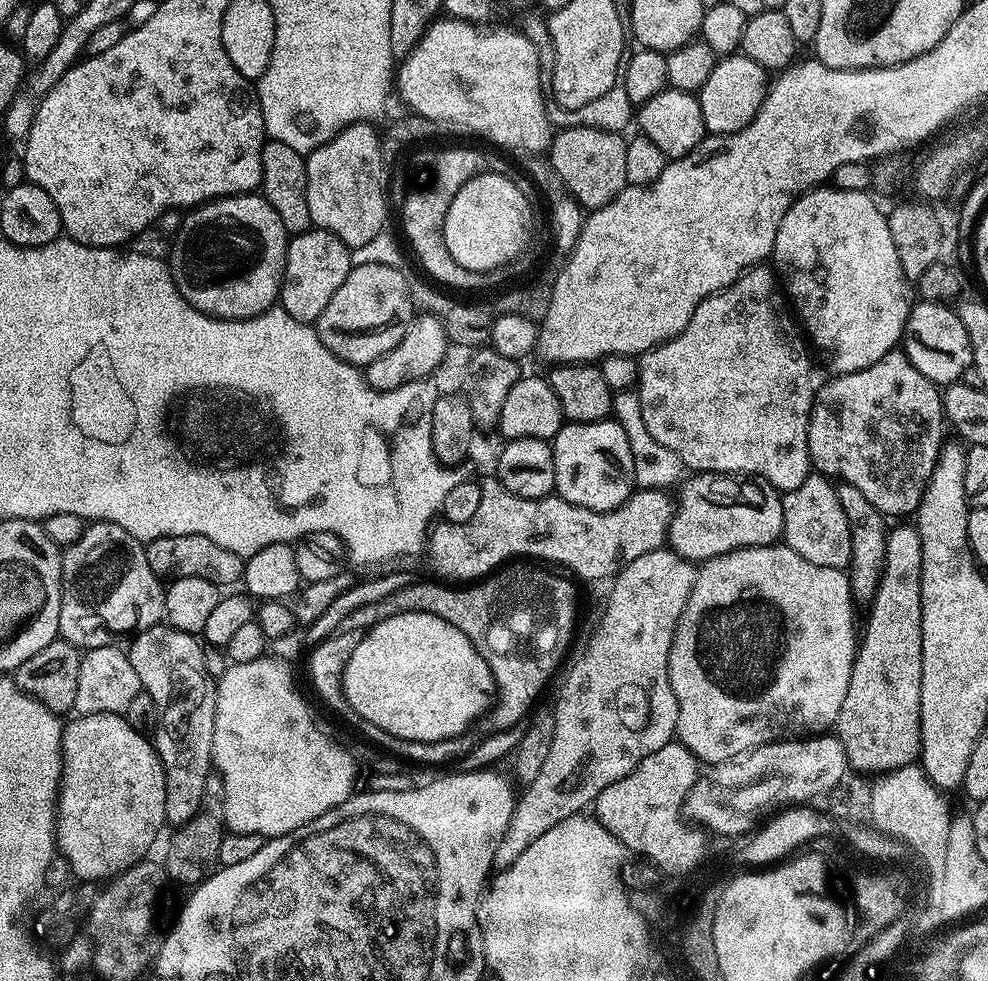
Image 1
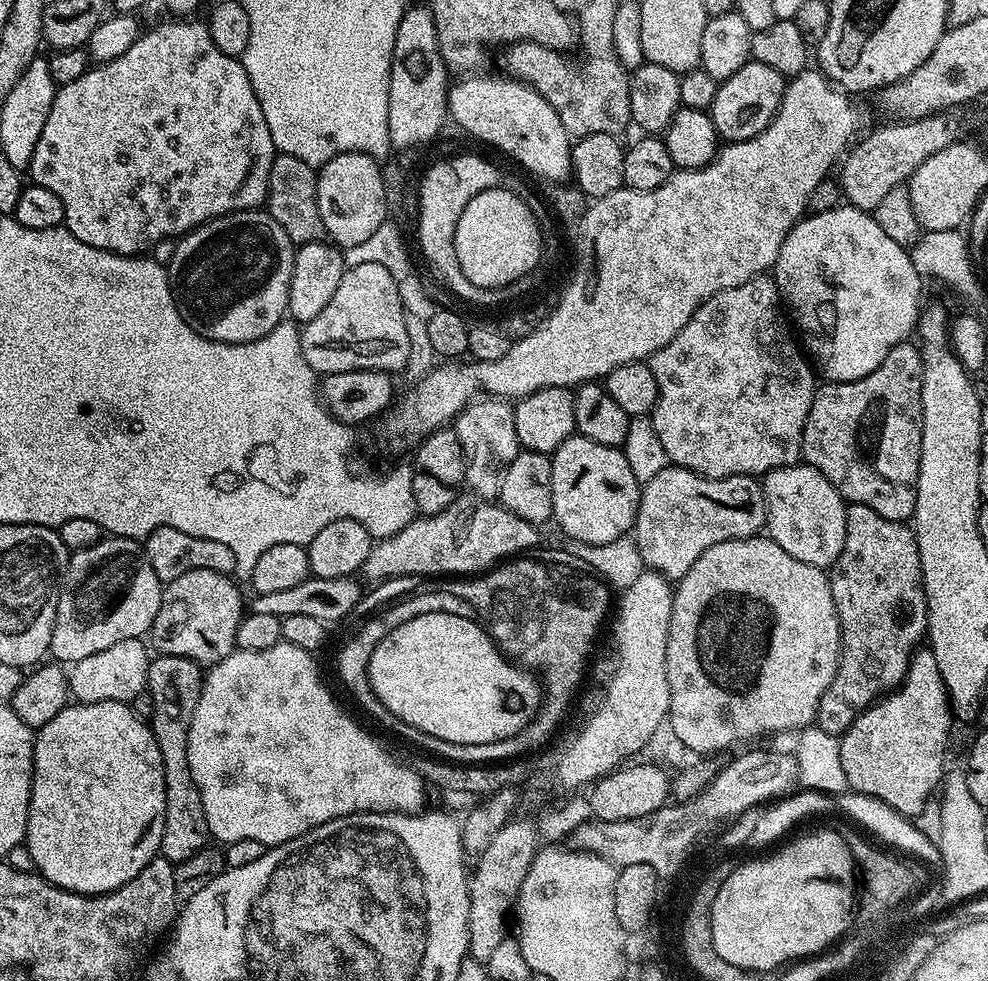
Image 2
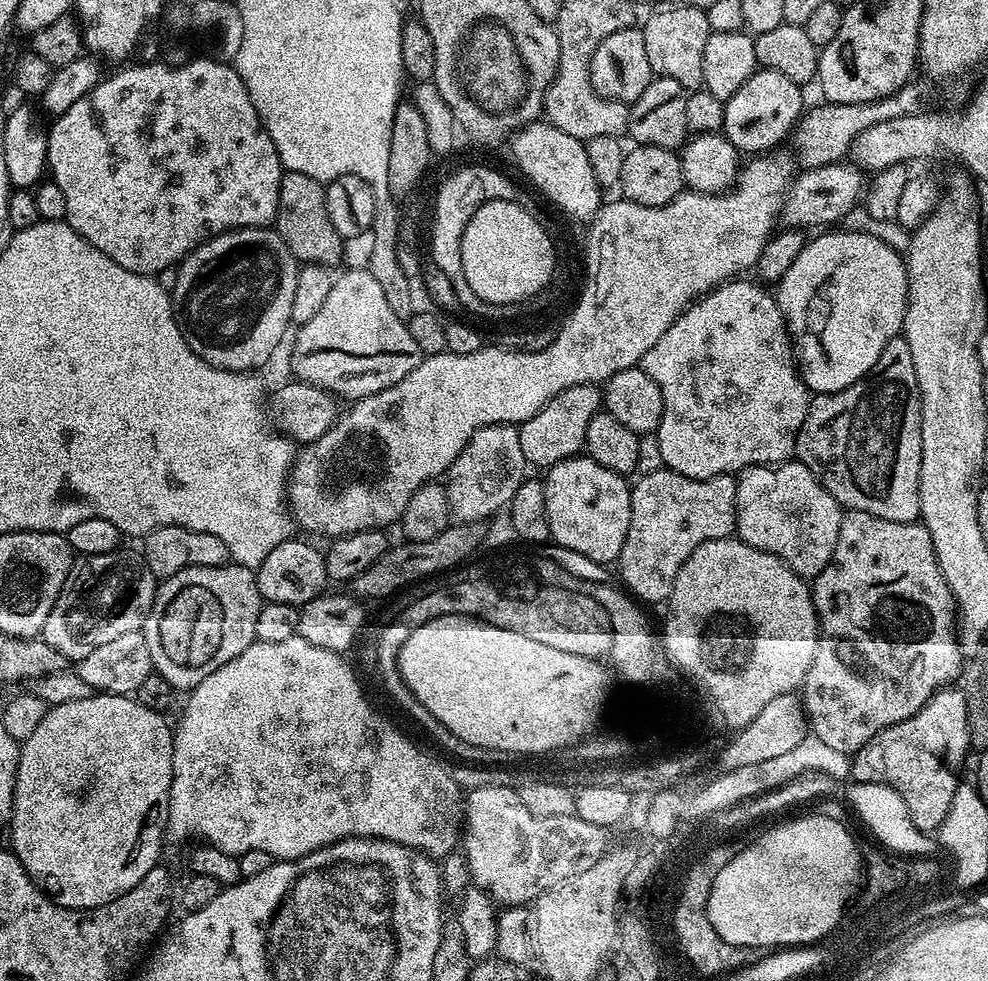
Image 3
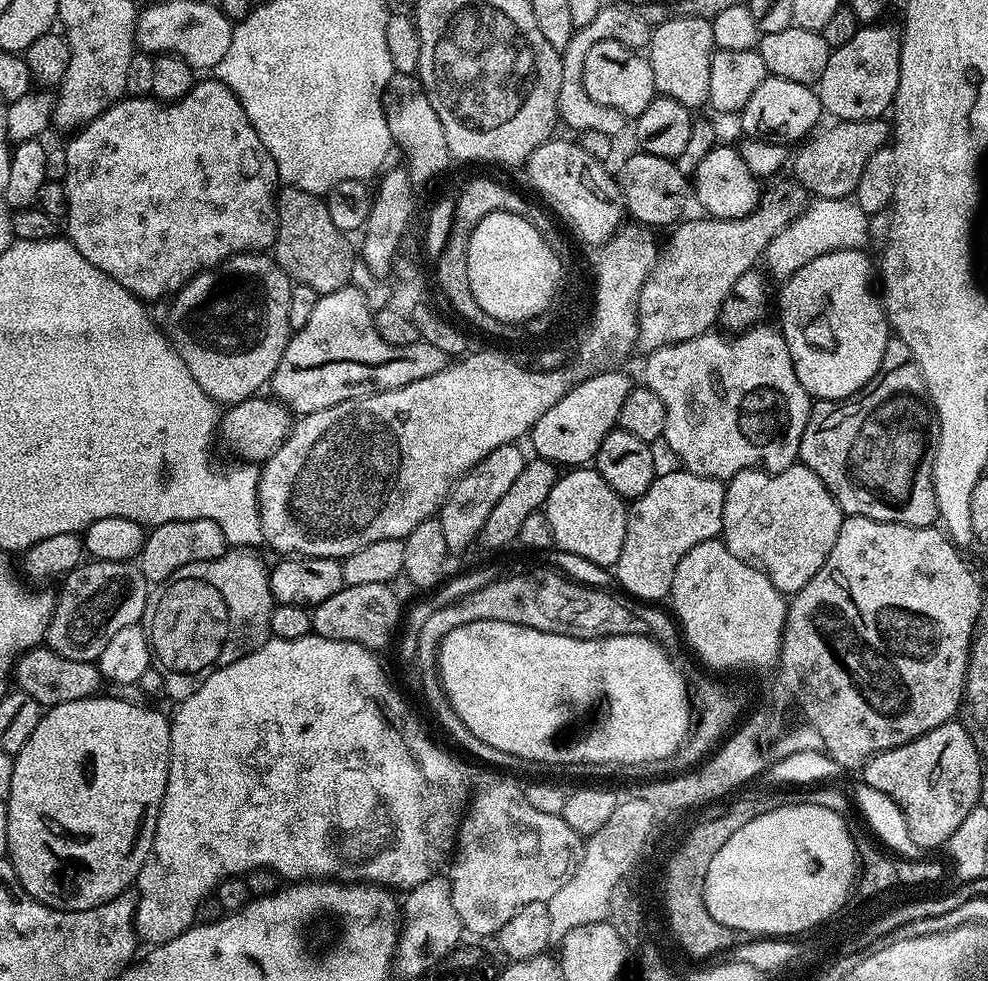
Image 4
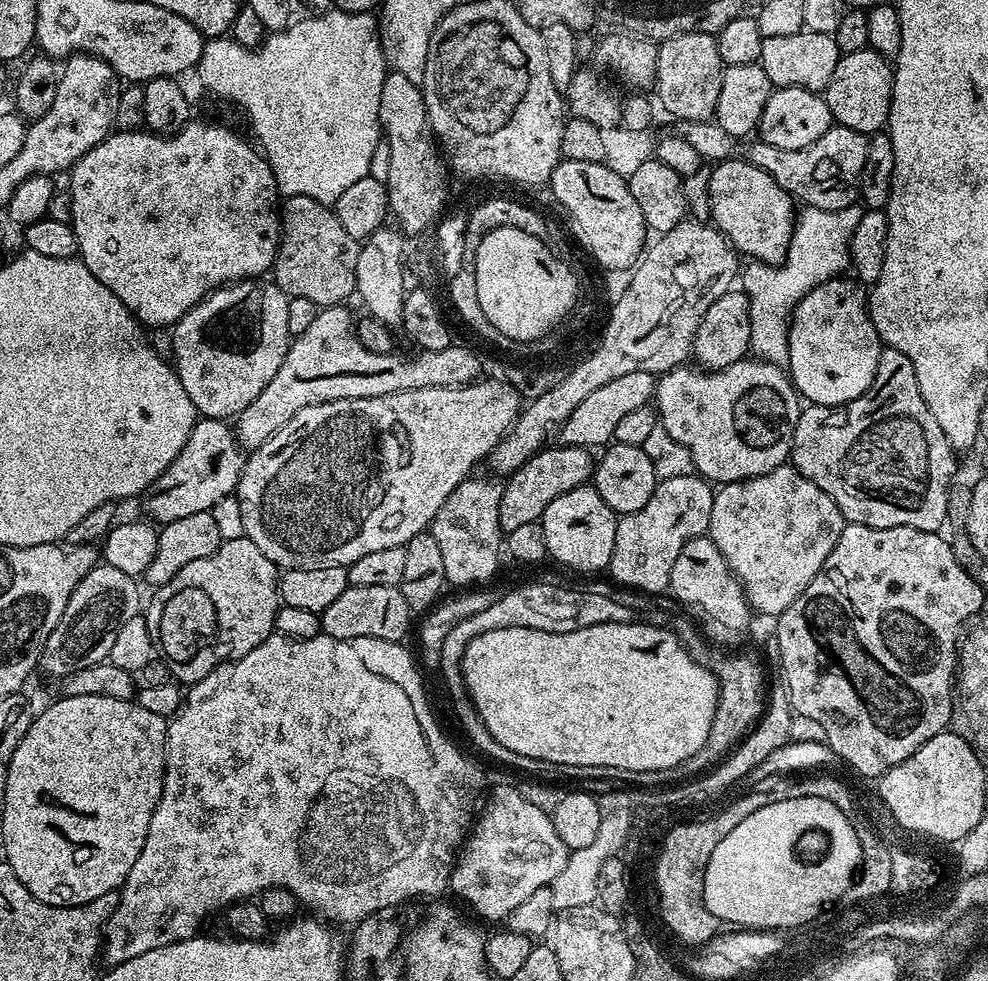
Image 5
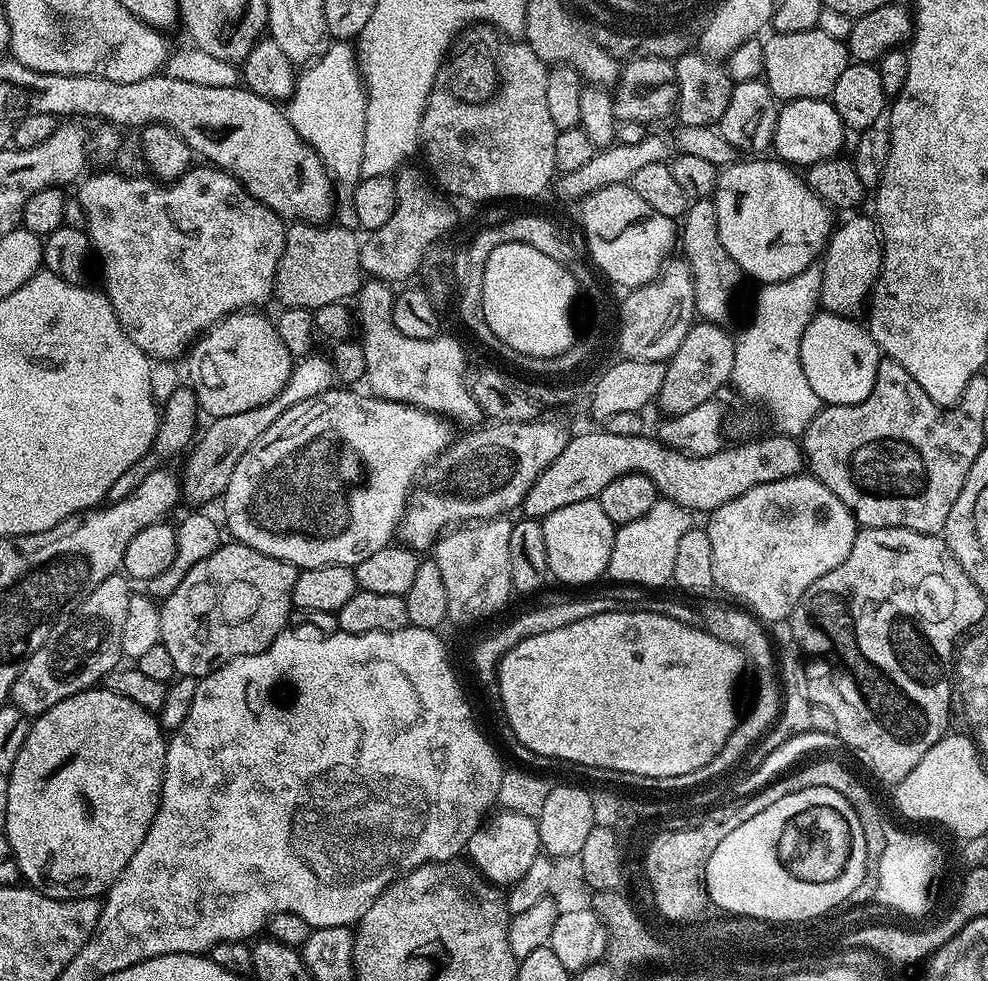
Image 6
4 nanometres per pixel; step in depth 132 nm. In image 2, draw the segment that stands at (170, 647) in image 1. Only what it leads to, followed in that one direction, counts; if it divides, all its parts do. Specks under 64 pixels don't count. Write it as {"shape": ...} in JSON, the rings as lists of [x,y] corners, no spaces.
{"shape":[[[157,655],[149,663],[146,691],[152,695],[154,702],[150,727],[158,742],[158,750],[162,750],[162,770],[166,782],[166,810],[159,855],[174,866],[193,858],[210,844],[206,814],[202,810],[202,794],[198,794],[198,786],[194,786],[188,761],[190,718],[194,718],[194,706],[198,706],[201,683],[201,665],[190,658]]]}

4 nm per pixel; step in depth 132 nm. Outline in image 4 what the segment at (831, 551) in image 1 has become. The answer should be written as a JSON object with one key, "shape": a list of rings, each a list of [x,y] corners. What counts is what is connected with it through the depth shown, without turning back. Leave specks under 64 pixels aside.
{"shape":[[[792,464],[781,472],[766,472],[747,468],[727,481],[724,490],[724,530],[722,543],[738,558],[747,560],[762,569],[770,582],[779,592],[795,594],[822,570],[830,550],[834,550],[834,541],[838,539],[838,530],[845,515],[840,511],[838,502],[826,490],[822,478],[814,474],[805,464]]]}

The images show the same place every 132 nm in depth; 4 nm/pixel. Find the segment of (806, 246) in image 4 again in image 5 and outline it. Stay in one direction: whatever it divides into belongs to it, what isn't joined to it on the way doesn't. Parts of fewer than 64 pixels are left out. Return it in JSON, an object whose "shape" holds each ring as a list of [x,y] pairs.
{"shape":[[[859,203],[846,206],[842,210],[818,210],[805,207],[796,217],[796,224],[792,227],[790,246],[786,250],[786,258],[781,264],[761,264],[748,262],[742,268],[742,291],[749,298],[750,338],[749,349],[753,357],[766,361],[768,364],[781,366],[788,363],[788,324],[792,320],[792,312],[818,286],[827,280],[835,280],[840,272],[850,264],[848,251],[850,250],[850,238],[854,238],[854,230],[858,222],[862,222],[862,214],[865,209]]]}

